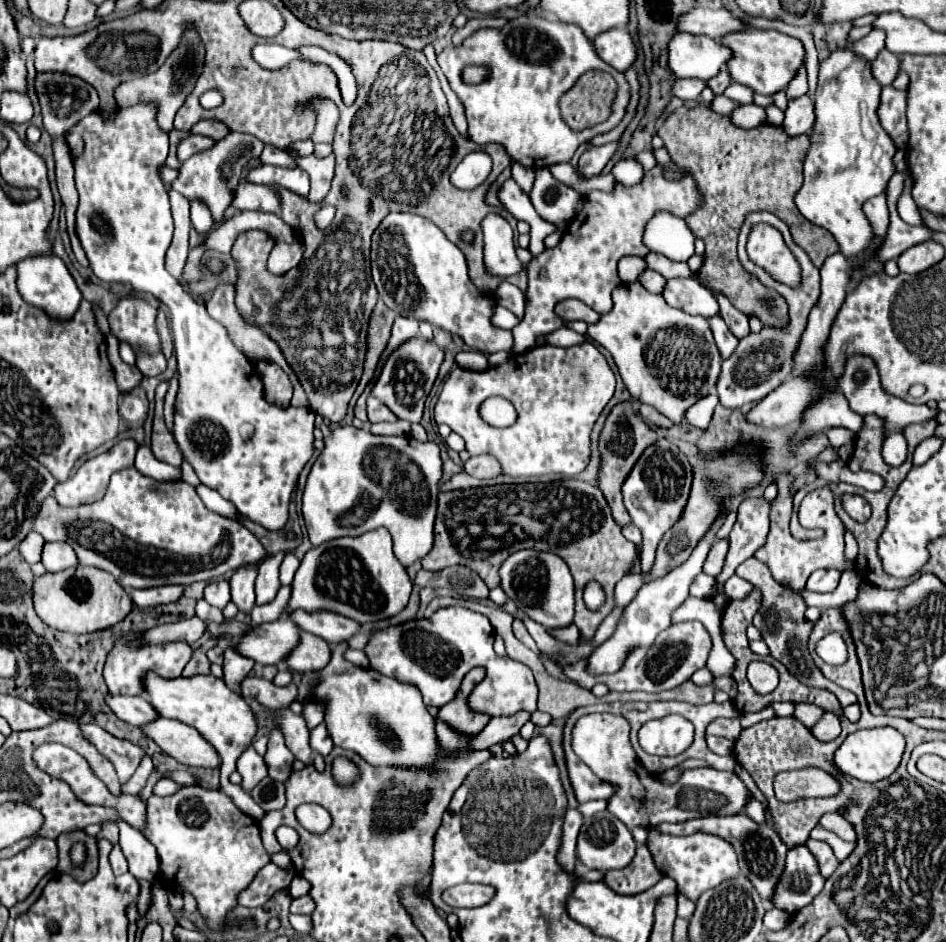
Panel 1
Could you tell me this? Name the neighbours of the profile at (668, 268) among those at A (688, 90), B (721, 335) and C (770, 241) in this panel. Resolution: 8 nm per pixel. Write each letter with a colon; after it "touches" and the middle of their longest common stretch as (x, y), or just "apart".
A: apart
B: apart
C: apart

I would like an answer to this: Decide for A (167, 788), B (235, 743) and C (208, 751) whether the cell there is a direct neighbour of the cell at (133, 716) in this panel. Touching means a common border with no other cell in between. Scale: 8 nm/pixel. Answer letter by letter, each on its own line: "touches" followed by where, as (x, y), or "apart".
A: apart
B: touches (150, 703)
C: touches (149, 722)

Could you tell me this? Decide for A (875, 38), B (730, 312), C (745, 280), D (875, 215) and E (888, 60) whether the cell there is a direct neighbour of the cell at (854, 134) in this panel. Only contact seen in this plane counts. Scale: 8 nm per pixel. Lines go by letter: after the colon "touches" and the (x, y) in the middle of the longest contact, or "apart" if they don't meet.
A: touches (858, 54)
B: apart
C: touches (798, 191)
D: touches (864, 213)
E: touches (874, 76)

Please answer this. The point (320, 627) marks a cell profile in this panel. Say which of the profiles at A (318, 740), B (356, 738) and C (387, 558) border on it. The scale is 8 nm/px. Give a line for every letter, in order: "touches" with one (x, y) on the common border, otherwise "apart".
A: apart
B: touches (338, 643)
C: touches (326, 611)

